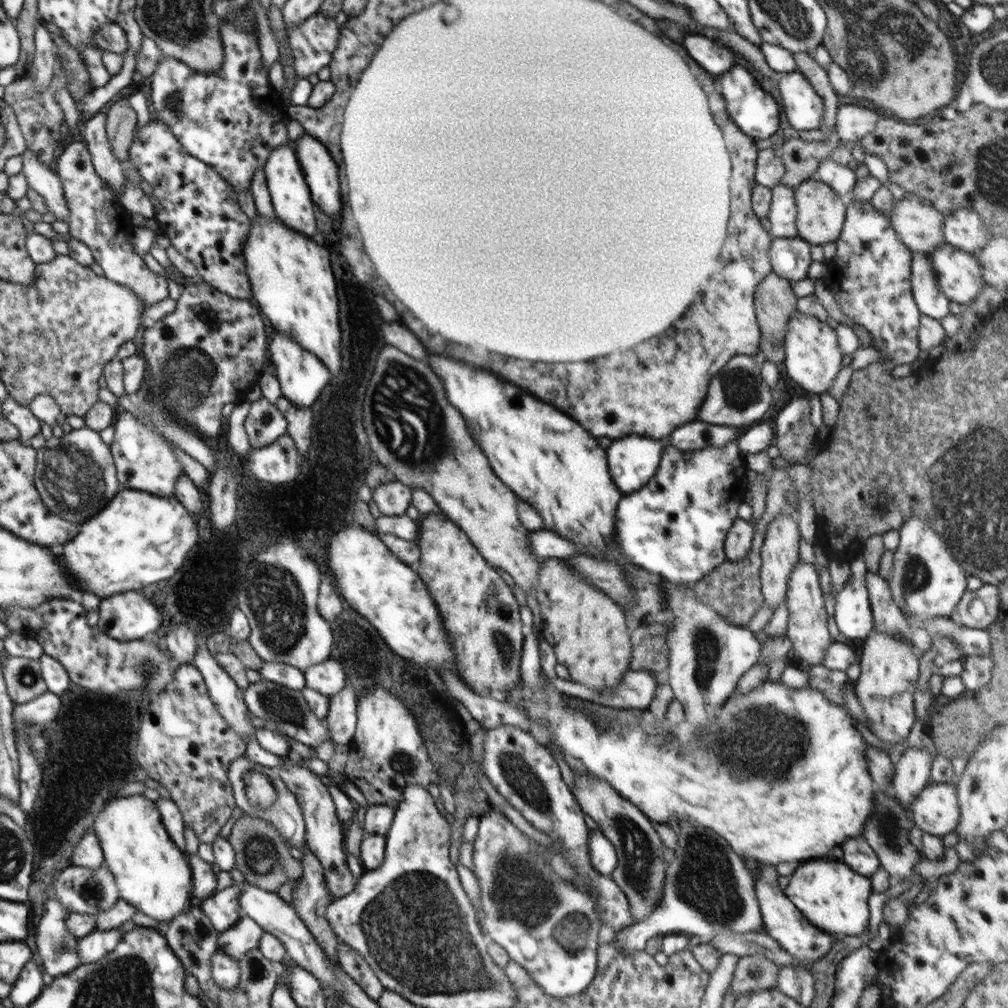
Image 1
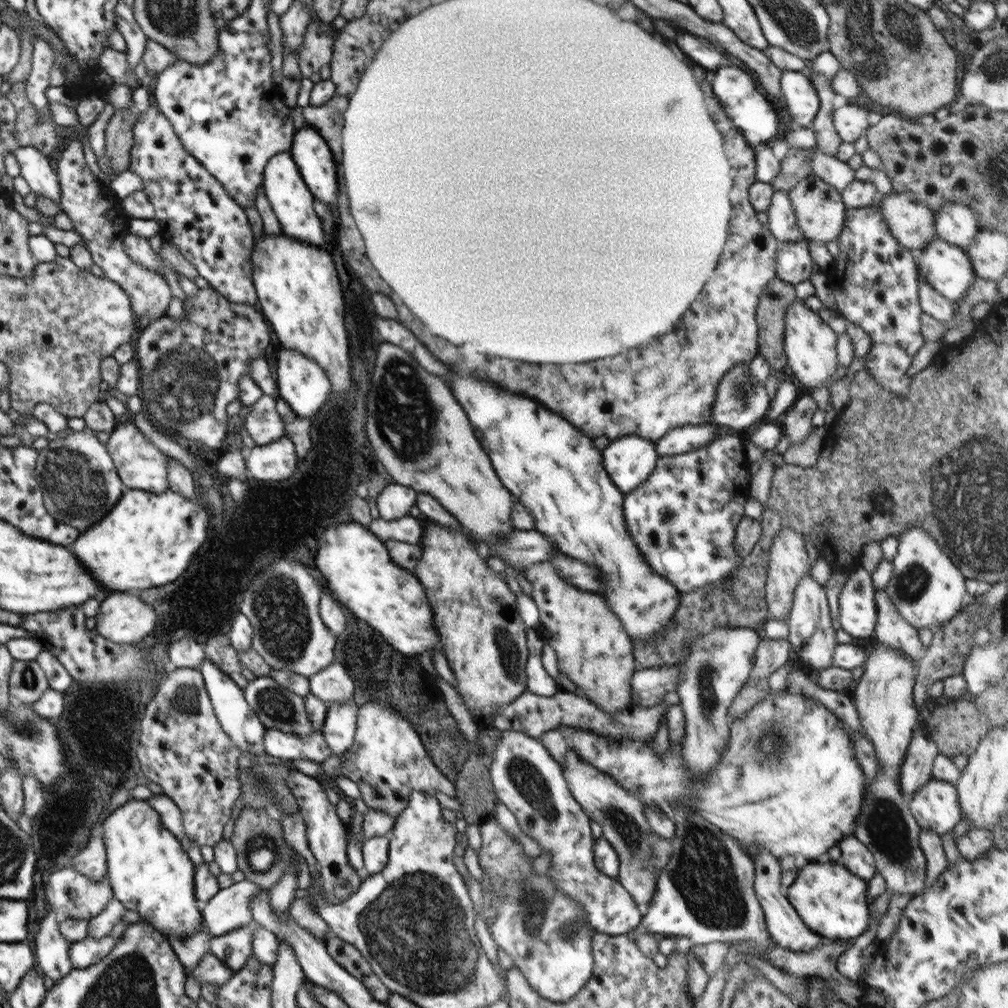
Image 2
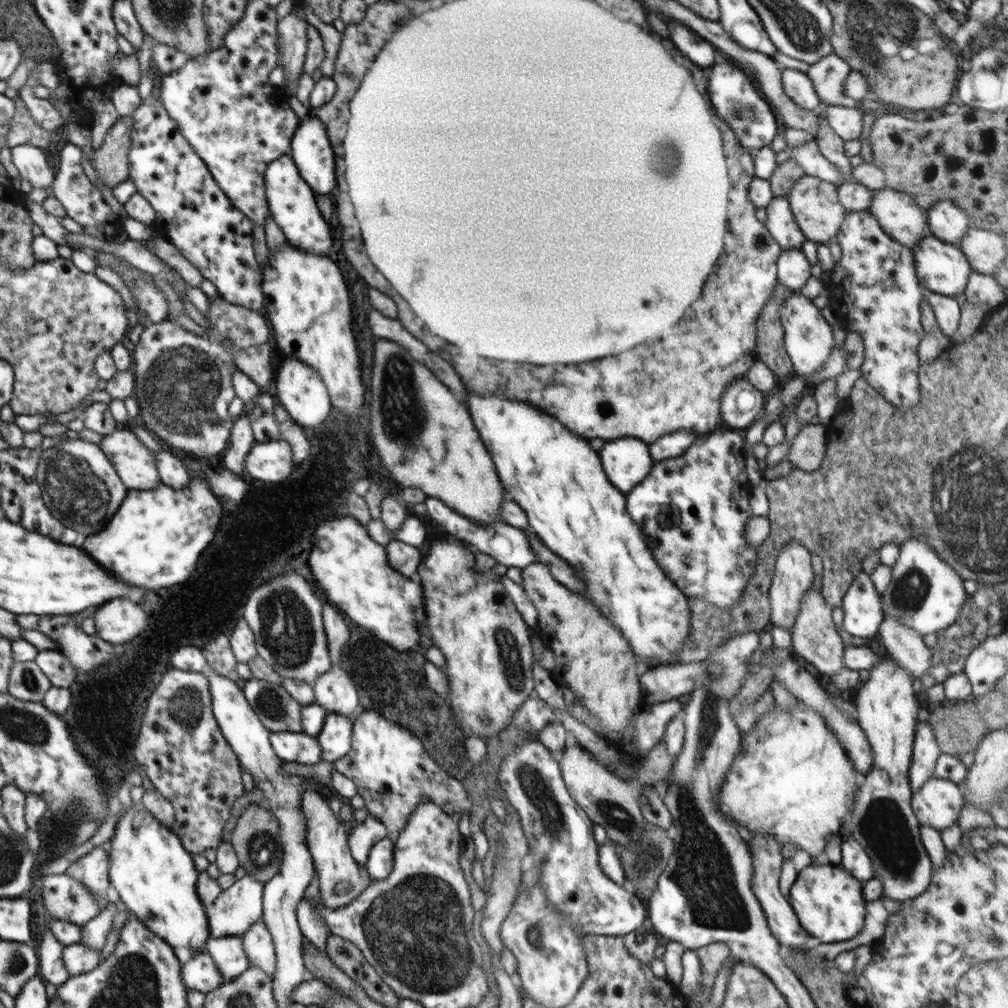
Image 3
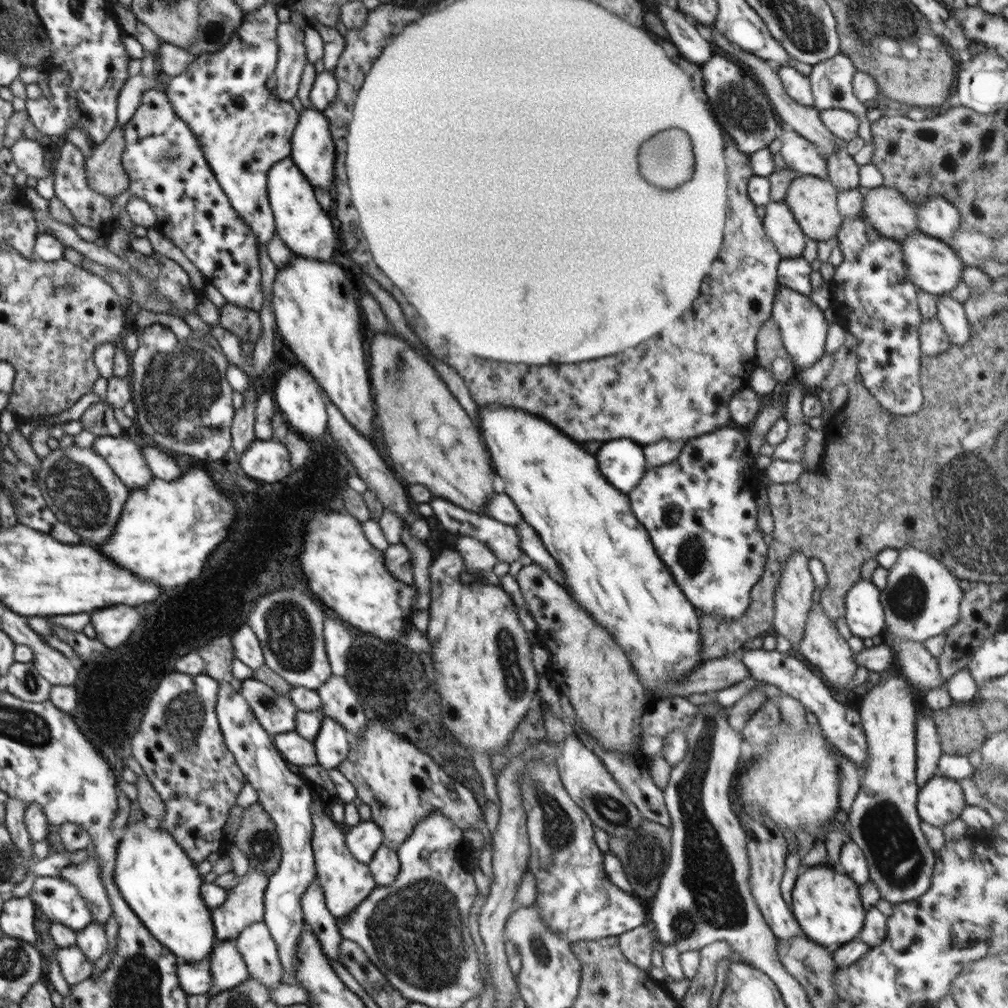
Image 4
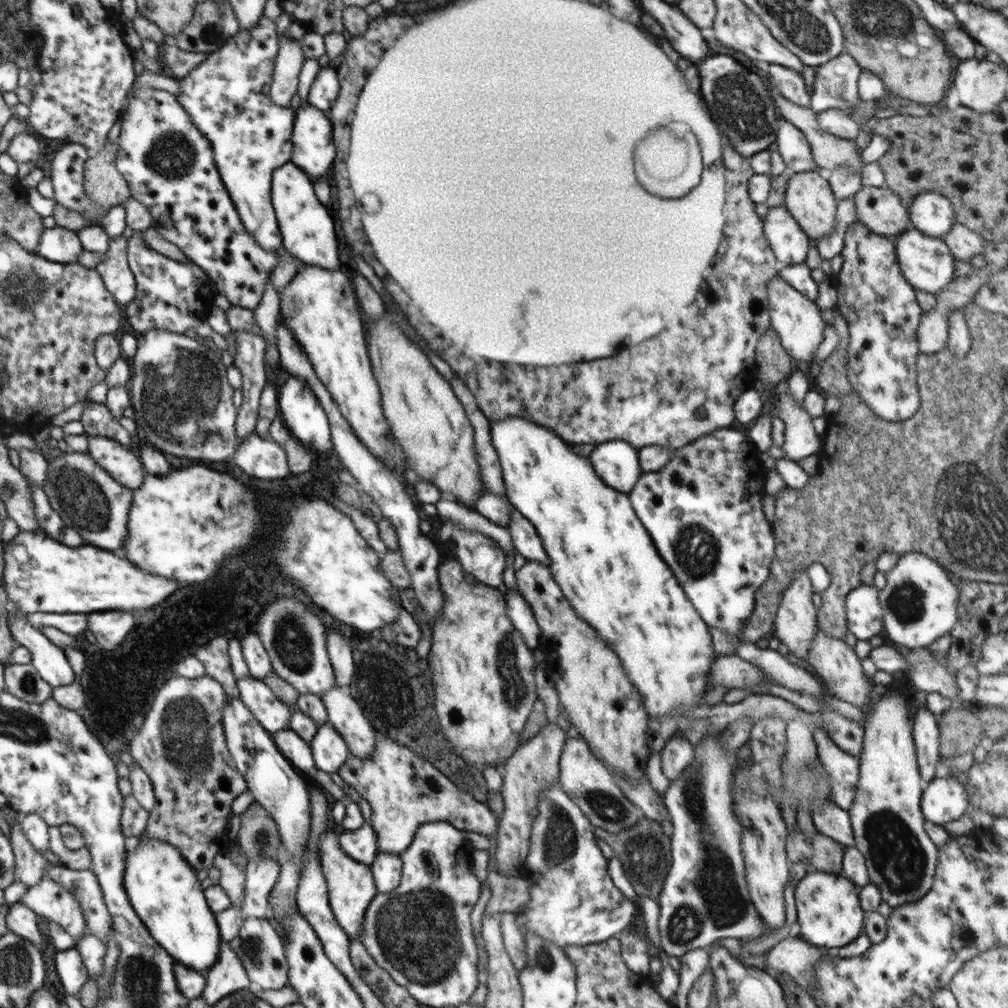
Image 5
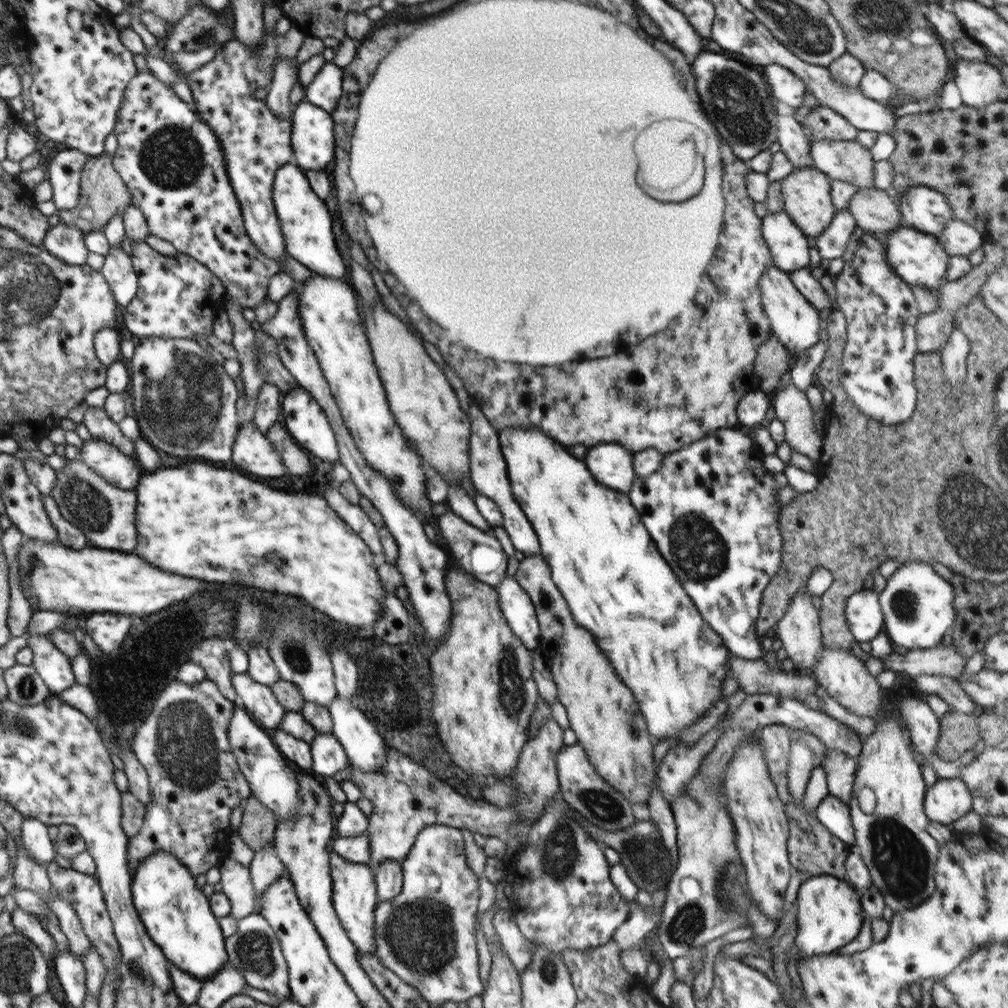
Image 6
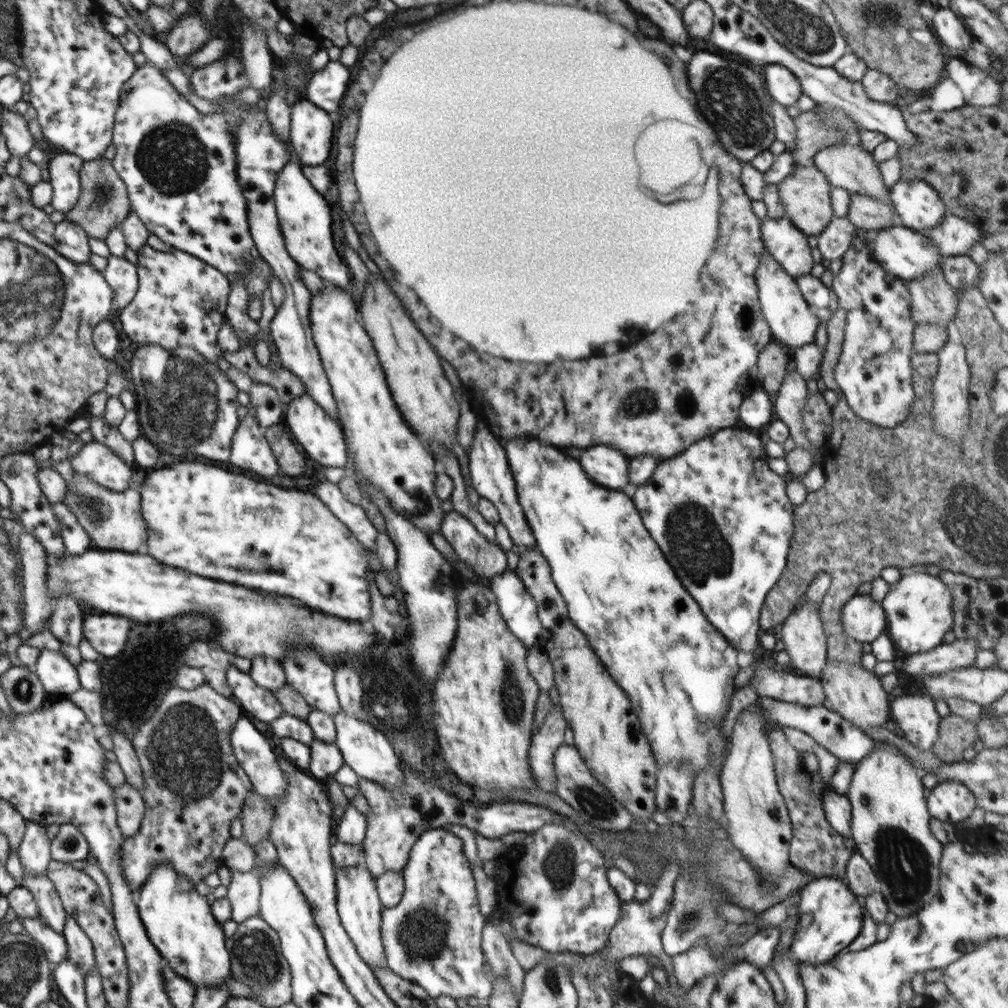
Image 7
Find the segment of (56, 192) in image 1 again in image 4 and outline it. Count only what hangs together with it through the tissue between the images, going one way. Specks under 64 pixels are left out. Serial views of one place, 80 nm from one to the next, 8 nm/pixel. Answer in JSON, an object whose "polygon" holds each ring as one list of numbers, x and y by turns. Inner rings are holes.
{"polygon":[[21,138,9,150,18,169,38,180,53,175,45,166,44,146,34,139]]}

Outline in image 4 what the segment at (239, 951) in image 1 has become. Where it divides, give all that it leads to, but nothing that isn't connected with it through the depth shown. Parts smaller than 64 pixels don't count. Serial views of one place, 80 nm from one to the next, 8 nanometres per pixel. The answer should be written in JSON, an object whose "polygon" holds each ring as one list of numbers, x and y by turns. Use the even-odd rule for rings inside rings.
{"polygon":[[232,939,215,941,209,961,211,962,212,988,206,994,208,998,224,990,240,986,248,980,248,967]]}

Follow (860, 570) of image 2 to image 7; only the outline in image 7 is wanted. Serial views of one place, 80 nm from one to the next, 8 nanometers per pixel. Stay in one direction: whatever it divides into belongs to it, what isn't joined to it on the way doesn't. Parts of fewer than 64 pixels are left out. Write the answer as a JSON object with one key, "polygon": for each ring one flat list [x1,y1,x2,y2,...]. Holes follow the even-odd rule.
{"polygon":[[854,595,843,606,842,621,846,635,858,642,874,642,887,631,887,614,870,595]]}

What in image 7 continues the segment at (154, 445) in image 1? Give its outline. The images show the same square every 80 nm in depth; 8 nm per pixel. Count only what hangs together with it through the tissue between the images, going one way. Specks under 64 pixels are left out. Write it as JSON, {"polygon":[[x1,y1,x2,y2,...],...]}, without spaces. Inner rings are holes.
{"polygon":[[92,441,86,443,70,459,73,472,85,474,96,485,114,492,123,492,132,485,134,465,124,462,105,444]]}

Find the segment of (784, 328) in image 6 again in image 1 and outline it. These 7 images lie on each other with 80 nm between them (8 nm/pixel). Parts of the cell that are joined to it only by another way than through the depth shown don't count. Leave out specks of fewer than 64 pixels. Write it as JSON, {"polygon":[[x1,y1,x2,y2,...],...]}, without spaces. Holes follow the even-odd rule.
{"polygon":[[796,310,790,317,783,345,785,360,781,370,807,391,818,395,827,393,836,375,842,370,843,354,837,343,836,331,825,320,821,321,815,316]]}

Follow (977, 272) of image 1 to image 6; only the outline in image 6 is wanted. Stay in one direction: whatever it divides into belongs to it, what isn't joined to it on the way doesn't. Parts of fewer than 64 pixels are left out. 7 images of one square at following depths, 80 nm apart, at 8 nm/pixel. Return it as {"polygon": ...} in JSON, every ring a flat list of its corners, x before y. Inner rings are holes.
{"polygon":[[904,225,891,230,886,238,885,255,893,271,909,285,920,285,927,289,940,287,945,282,949,254,934,235,920,232]]}

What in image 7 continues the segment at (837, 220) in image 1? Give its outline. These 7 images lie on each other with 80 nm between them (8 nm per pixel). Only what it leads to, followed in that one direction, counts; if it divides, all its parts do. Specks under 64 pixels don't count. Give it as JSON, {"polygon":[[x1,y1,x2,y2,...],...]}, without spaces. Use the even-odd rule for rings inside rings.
{"polygon":[[814,164,795,166,794,171,777,184,788,219,805,235,820,234,835,216,831,207,831,185]]}

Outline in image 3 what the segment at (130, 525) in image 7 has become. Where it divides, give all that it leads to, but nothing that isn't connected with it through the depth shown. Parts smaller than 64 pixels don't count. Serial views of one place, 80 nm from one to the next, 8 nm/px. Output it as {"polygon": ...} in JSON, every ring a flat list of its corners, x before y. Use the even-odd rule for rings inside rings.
{"polygon":[[80,438,42,450,35,479,54,519,76,531,81,538,106,528,129,491,102,449,96,443]]}

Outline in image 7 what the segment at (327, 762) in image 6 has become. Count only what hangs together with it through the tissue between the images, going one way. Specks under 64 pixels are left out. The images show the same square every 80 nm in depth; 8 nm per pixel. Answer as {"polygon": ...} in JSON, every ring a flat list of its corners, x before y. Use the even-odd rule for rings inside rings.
{"polygon":[[315,739,309,747,311,761,307,773,321,783,332,779,344,765,342,753,337,749,335,743]]}

